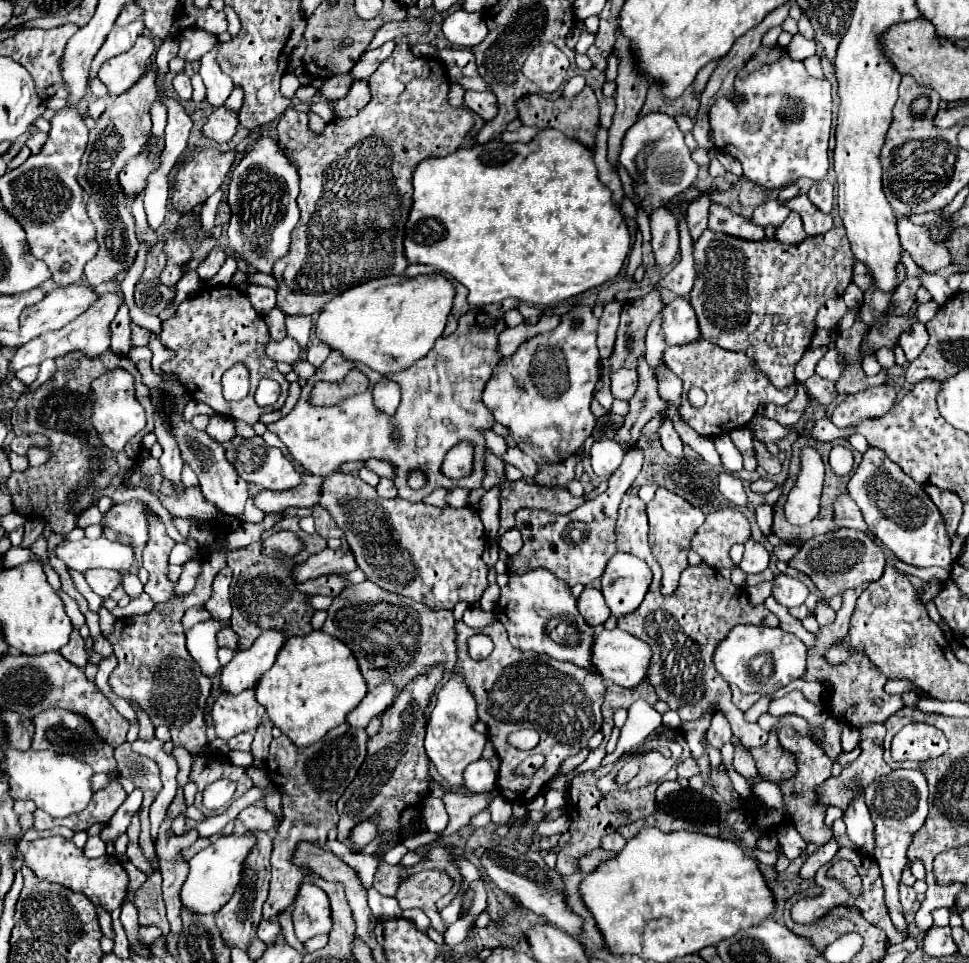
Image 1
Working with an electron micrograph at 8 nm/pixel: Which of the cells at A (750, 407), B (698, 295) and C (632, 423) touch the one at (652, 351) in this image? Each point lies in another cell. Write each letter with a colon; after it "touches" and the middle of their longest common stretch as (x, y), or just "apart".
A: touches (663, 358)
B: apart
C: touches (649, 366)

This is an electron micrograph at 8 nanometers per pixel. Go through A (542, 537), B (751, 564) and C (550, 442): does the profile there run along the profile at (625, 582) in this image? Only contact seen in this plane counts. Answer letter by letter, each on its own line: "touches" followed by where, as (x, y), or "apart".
A: touches (605, 565)
B: apart
C: apart

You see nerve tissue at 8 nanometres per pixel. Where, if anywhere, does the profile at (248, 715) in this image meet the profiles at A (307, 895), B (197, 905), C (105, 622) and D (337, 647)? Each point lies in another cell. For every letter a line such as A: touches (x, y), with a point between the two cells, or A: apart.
A: apart
B: apart
C: apart
D: touches (258, 701)

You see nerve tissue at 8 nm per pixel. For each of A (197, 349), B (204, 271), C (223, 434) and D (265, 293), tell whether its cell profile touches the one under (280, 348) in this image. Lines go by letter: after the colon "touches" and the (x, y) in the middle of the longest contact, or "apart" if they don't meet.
A: touches (267, 352)
B: apart
C: apart
D: apart

